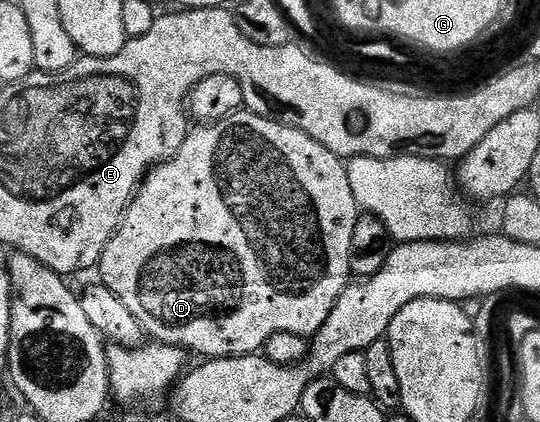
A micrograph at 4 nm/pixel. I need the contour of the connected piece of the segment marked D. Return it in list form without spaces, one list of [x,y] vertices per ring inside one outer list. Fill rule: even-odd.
[[[244,108],[236,110],[233,114],[228,114],[223,120],[206,122],[198,125],[196,128],[198,130],[191,131],[192,129],[190,129],[184,135],[186,138],[181,142],[181,151],[174,158],[173,155],[166,157],[161,165],[154,166],[146,174],[145,181],[138,187],[137,193],[133,195],[132,202],[129,203],[129,209],[125,217],[121,220],[121,226],[111,236],[111,240],[103,252],[99,263],[99,271],[101,270],[101,276],[99,276],[100,281],[127,306],[128,311],[135,316],[135,319],[142,326],[144,333],[150,339],[158,342],[166,342],[169,346],[180,346],[182,350],[188,352],[190,355],[202,354],[200,357],[205,360],[212,360],[214,358],[244,358],[247,354],[257,354],[258,352],[264,351],[267,340],[271,340],[271,336],[275,336],[275,332],[295,332],[295,336],[312,339],[313,335],[321,331],[323,324],[327,320],[327,316],[331,316],[331,308],[335,308],[339,296],[351,282],[351,271],[349,268],[349,261],[351,260],[351,236],[355,232],[355,224],[359,217],[359,211],[357,201],[355,200],[355,192],[351,192],[351,180],[347,180],[346,163],[335,152],[323,148],[323,144],[319,144],[319,140],[311,140],[311,136],[307,136],[307,132],[303,132],[294,126],[285,126],[281,122],[276,122],[273,118],[255,116],[250,110]]]

